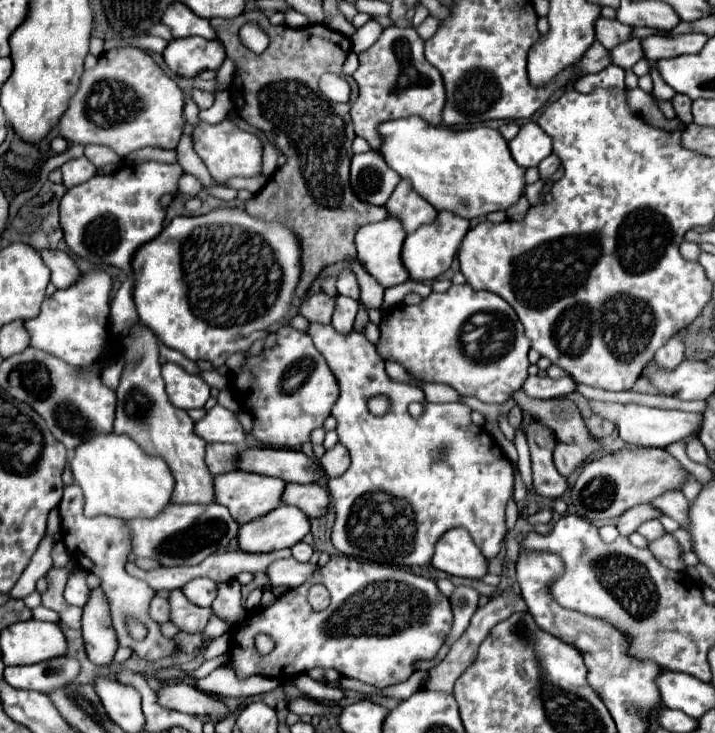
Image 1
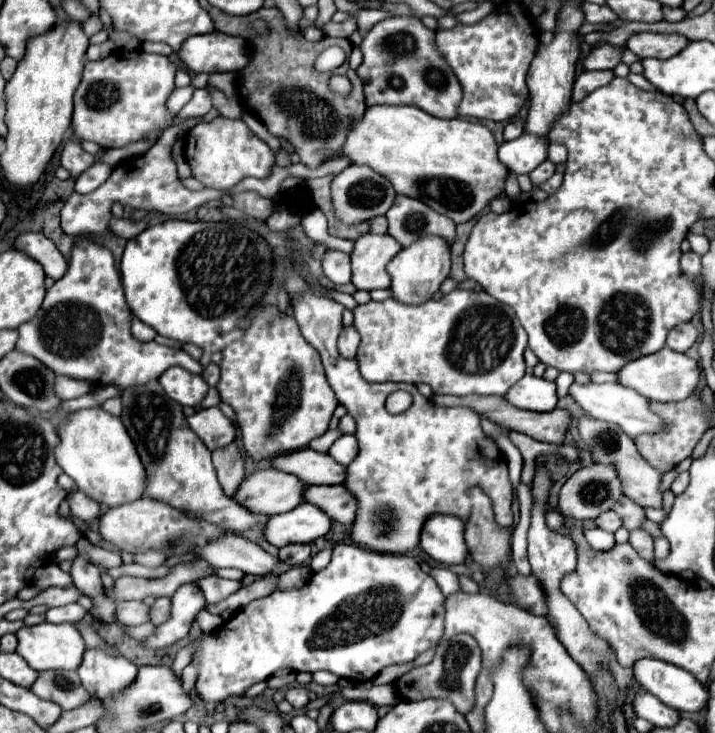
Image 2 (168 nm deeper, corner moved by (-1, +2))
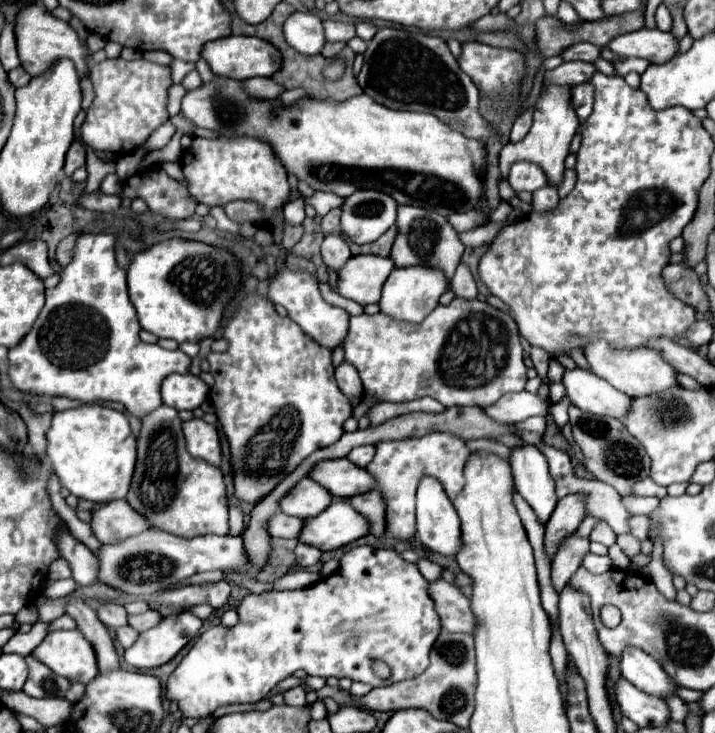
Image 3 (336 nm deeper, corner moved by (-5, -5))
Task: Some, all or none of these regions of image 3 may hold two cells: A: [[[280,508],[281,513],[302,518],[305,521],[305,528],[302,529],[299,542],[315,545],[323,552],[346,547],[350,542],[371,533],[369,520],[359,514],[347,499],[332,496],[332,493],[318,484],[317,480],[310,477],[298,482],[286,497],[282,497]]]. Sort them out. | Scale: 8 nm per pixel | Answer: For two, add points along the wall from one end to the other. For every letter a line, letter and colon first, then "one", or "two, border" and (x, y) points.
A: two, border (335, 497), (324, 511), (304, 520)

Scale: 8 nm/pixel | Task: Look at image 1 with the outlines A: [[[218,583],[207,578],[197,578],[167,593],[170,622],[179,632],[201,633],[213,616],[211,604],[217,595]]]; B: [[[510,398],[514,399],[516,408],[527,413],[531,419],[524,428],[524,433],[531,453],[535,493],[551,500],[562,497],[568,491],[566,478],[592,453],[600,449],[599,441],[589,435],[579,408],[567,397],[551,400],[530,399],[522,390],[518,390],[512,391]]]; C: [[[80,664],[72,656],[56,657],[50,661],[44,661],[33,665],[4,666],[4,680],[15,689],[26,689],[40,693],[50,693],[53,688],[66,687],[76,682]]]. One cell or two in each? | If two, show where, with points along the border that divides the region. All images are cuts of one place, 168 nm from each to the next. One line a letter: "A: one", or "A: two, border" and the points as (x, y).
A: two, border (180, 589), (194, 604), (210, 608)
B: two, border (531, 420), (540, 422), (553, 435), (552, 458), (554, 466), (566, 477)
C: one

